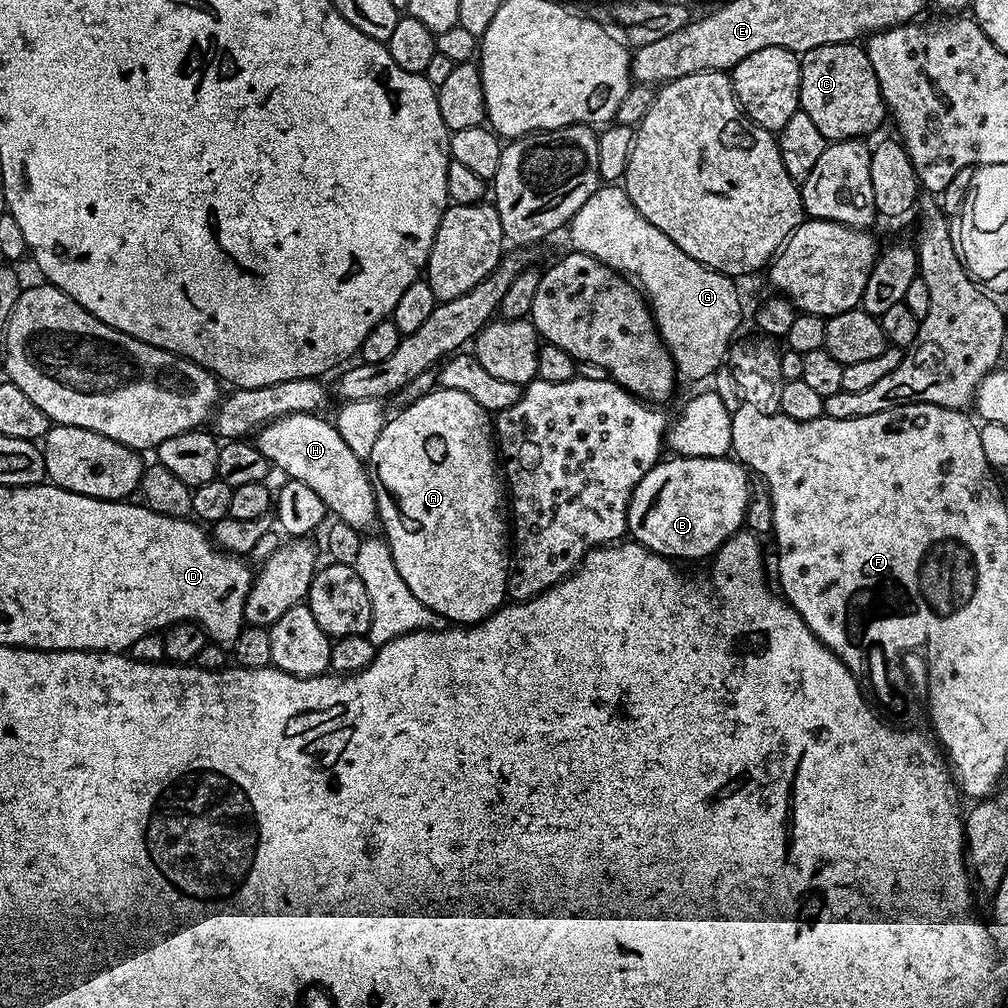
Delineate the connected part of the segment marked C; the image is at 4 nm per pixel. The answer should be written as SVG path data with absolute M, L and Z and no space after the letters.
M853 42L850 44L827 44L826 46L818 46L814 50L803 53L799 57L800 62L800 106L799 111L810 114L810 119L814 121L814 126L818 126L818 130L822 130L825 141L831 142L834 140L854 140L857 138L867 137L867 132L872 132L880 123L883 122L884 116L886 120L886 105L884 96L880 92L878 86L878 78L874 74L874 66L870 66L870 58L867 51L859 43Z

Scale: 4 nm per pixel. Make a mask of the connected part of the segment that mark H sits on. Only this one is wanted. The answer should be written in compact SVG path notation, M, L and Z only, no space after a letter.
M290 412L287 416L276 417L259 433L260 452L275 467L277 464L285 472L285 477L301 480L310 486L310 490L322 498L329 513L337 512L335 515L350 526L367 530L376 516L377 489L373 477L366 464L356 458L350 446L343 441L335 423L315 416L314 412Z

